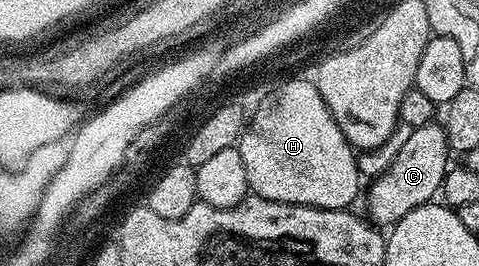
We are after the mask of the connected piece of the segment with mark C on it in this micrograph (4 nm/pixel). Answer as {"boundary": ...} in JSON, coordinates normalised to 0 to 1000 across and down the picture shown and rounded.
{"boundary":[[[902,455],[852,496],[846,541],[812,613],[812,632],[770,703],[770,808],[781,842],[818,846],[831,838],[850,801],[898,759],[919,722],[929,647],[942,624],[937,534],[929,481],[919,459]]]}

